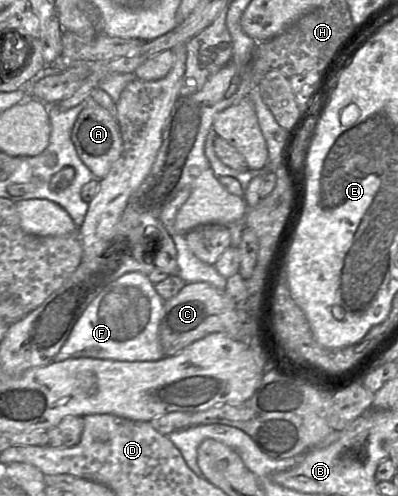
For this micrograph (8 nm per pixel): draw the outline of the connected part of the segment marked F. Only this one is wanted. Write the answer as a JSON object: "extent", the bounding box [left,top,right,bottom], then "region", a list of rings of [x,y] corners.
{"extent":[53,272,165,361],"region":[[[128,272],[108,284],[87,306],[53,361],[98,358],[121,361],[156,361],[165,357],[159,328],[164,300],[148,276]]]}

